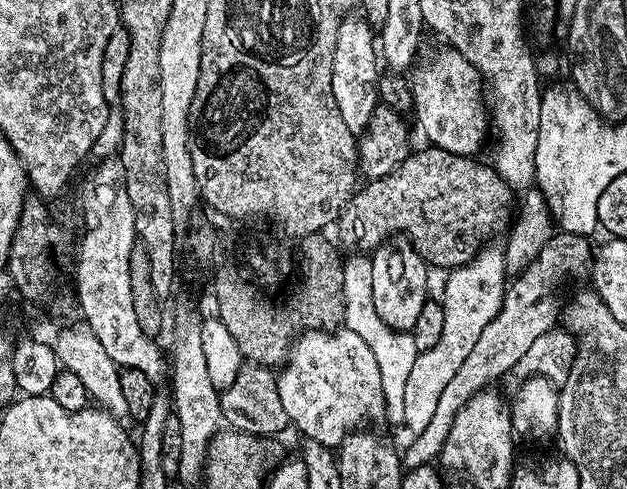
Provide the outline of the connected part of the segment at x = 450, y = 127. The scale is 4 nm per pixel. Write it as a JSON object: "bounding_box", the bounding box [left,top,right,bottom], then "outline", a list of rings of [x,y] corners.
{"bounding_box":[413,48,485,155],"outline":[[[442,48],[423,62],[419,71],[414,71],[413,89],[415,104],[413,118],[419,121],[423,134],[432,147],[448,150],[451,154],[474,155],[483,142],[483,130],[475,126],[475,114],[484,113],[485,102],[481,97],[481,75],[461,52]]]}

